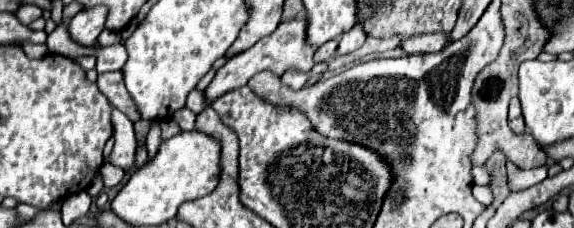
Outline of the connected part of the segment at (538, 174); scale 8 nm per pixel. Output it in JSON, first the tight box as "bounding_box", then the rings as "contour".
{"bounding_box":[507,164,549,190],"contour":[[[543,164],[543,166],[533,168],[533,170],[517,170],[513,166],[507,166],[509,188],[511,190],[521,190],[521,188],[527,188],[527,186],[533,186],[533,184],[545,180],[547,178],[547,168],[549,168],[549,164]]]}

